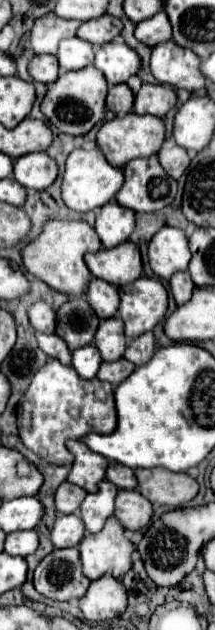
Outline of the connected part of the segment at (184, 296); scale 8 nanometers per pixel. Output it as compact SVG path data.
M180 271L180 273L172 275L170 289L172 289L176 305L184 305L192 297L192 291L194 291L194 283L192 283L188 271Z

